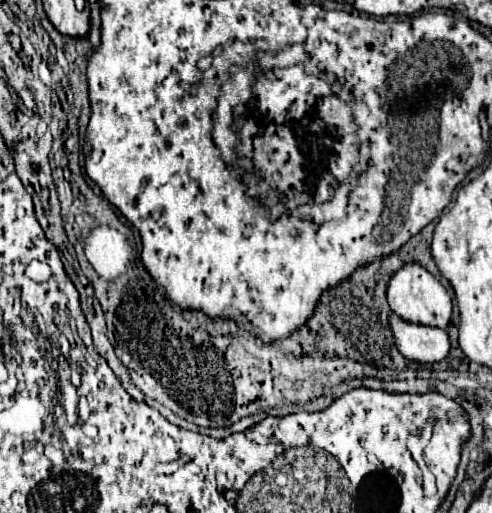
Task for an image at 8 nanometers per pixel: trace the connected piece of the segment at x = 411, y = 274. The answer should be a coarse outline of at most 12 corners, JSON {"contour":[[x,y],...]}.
{"contour":[[408,262],[388,282],[406,322],[446,328],[452,300],[438,278]]}

